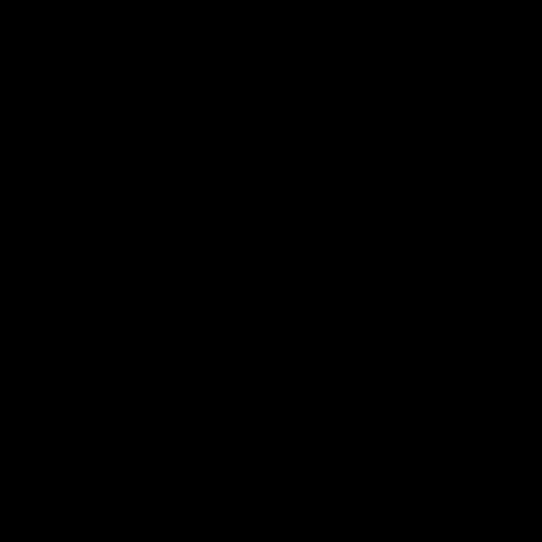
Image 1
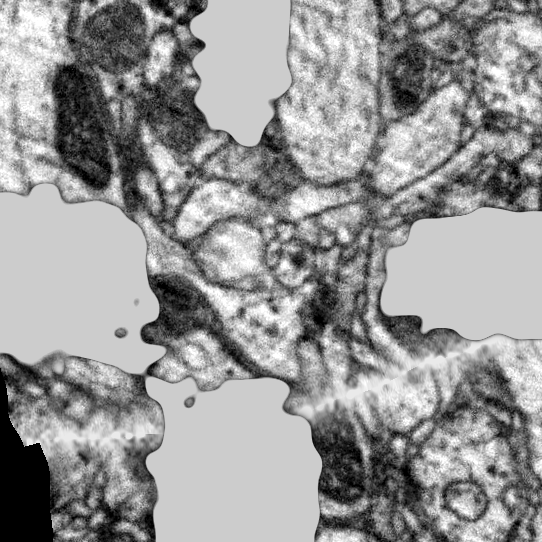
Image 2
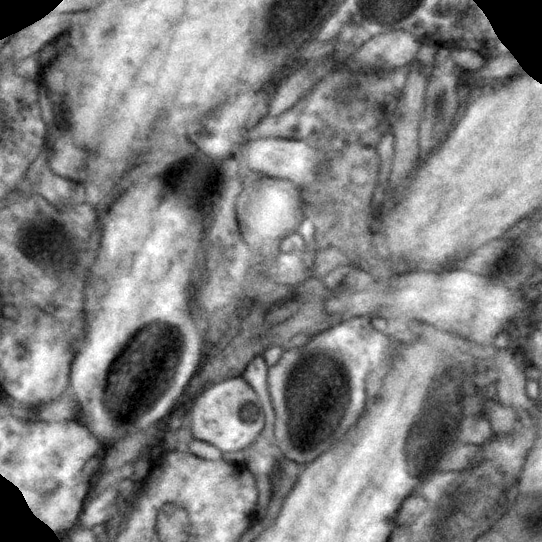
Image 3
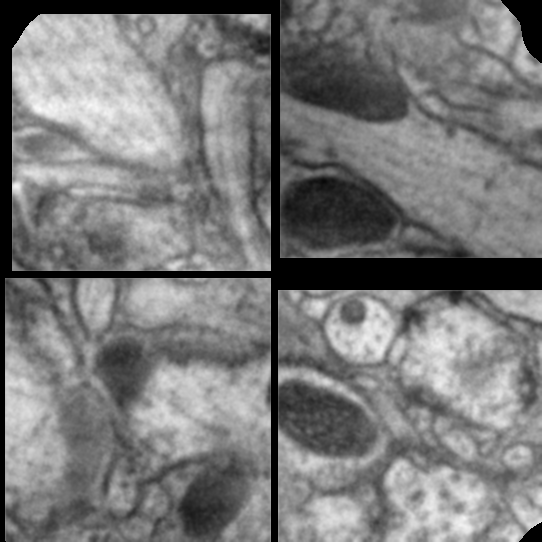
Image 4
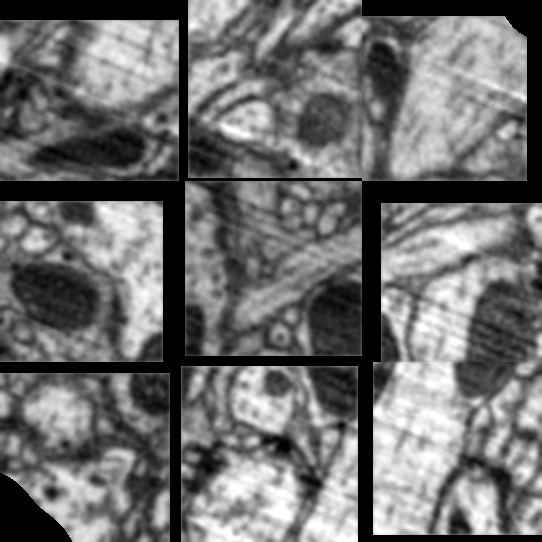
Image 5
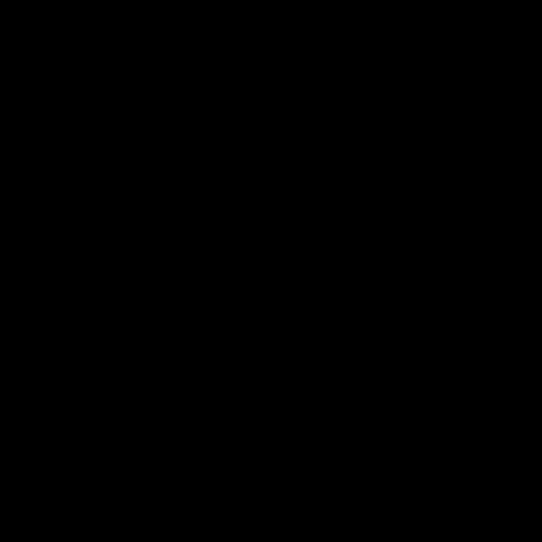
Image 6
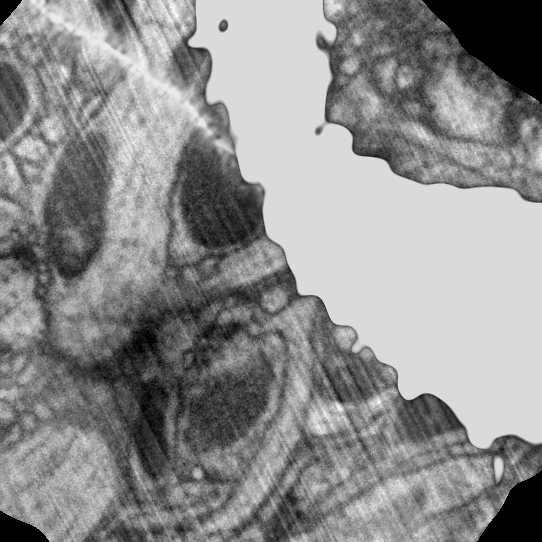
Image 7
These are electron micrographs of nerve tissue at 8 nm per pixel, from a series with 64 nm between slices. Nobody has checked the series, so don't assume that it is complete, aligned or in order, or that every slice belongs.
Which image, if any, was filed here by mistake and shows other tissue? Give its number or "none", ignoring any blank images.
none

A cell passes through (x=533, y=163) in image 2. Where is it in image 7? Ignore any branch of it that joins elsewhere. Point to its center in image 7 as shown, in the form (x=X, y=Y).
(x=4, y=173)

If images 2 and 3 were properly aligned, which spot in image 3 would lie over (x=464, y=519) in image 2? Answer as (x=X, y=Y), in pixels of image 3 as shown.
(x=155, y=533)

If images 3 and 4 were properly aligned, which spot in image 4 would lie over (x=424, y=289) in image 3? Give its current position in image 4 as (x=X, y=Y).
(x=220, y=142)

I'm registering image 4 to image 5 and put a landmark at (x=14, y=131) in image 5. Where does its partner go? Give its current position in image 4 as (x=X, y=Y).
(x=48, y=524)

